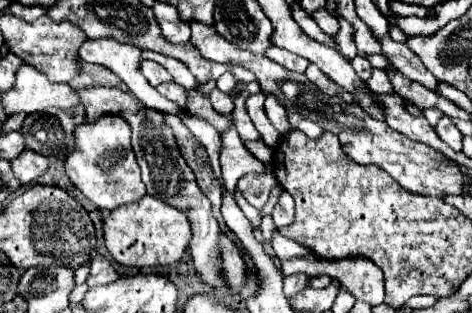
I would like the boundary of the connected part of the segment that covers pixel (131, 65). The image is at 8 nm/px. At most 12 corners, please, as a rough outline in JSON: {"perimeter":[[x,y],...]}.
{"perimeter":[[87,40],[83,62],[109,68],[143,106],[179,118],[183,108],[145,80],[143,50],[117,40]]}

